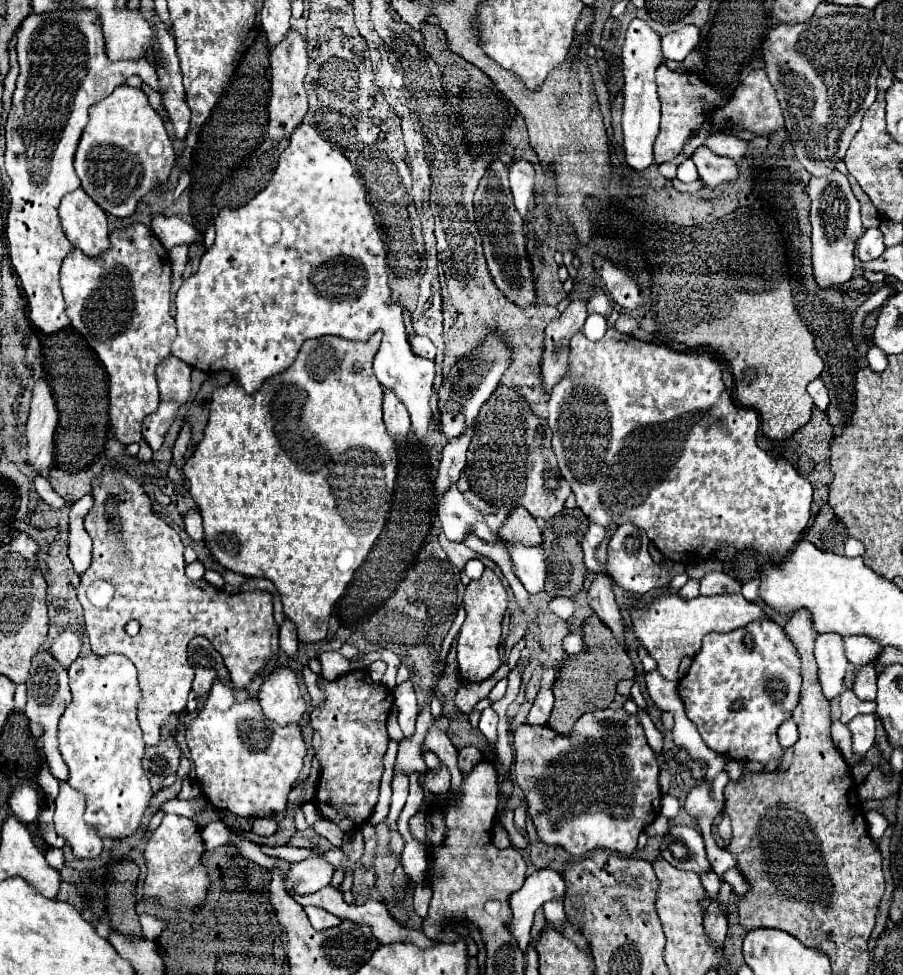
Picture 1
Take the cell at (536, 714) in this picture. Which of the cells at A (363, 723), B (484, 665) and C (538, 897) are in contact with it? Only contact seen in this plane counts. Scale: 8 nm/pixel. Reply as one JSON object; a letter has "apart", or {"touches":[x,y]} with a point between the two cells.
{"A":"apart","B":"apart","C":"apart"}

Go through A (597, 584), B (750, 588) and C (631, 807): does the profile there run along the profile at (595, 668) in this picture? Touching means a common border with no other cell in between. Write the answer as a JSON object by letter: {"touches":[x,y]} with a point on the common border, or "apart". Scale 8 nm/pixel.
{"A":{"touches":[608,629]},"B":"apart","C":{"touches":[575,721]}}

